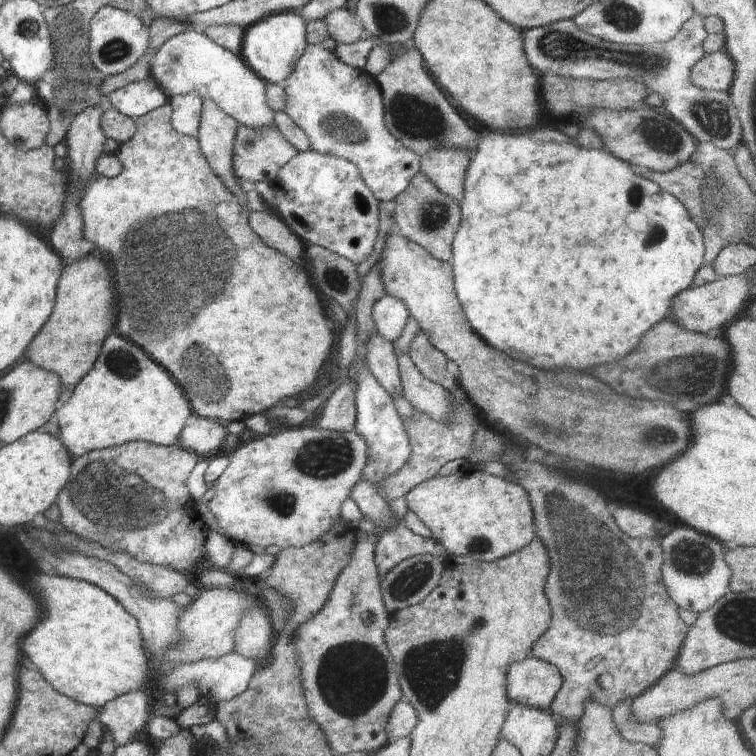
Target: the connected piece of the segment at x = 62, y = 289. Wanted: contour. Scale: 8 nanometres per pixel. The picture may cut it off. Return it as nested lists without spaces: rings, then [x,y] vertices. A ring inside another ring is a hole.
[[[95,254],[66,262],[58,284],[52,314],[32,339],[25,355],[36,367],[59,376],[63,398],[94,366],[105,338],[116,326],[116,294],[106,262]]]

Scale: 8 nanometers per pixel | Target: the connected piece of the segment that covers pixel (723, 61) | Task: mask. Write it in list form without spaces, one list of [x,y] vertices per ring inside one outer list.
[[[726,50],[705,54],[691,68],[691,82],[706,90],[726,91],[734,80],[735,64]]]

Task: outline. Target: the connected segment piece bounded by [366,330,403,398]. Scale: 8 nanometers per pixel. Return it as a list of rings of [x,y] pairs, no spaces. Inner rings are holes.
[[[377,330],[371,335],[366,345],[367,366],[382,388],[393,398],[396,394],[403,395],[397,356],[393,344],[382,338]]]

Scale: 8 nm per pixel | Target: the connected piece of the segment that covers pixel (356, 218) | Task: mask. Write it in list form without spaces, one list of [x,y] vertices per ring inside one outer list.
[[[312,149],[299,151],[280,168],[271,186],[276,199],[274,212],[298,238],[306,240],[307,244],[324,247],[357,265],[366,260],[374,250],[378,236],[380,201],[368,188],[354,162],[336,155],[320,154]]]

